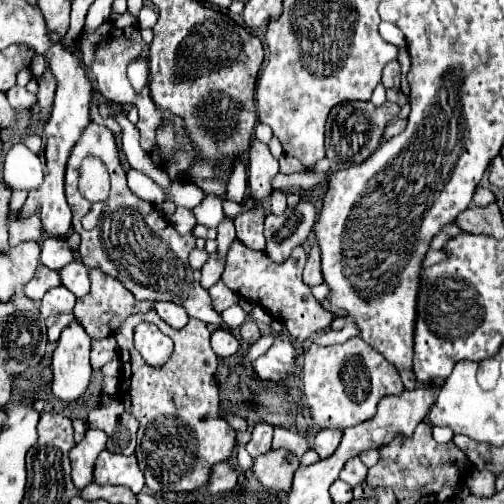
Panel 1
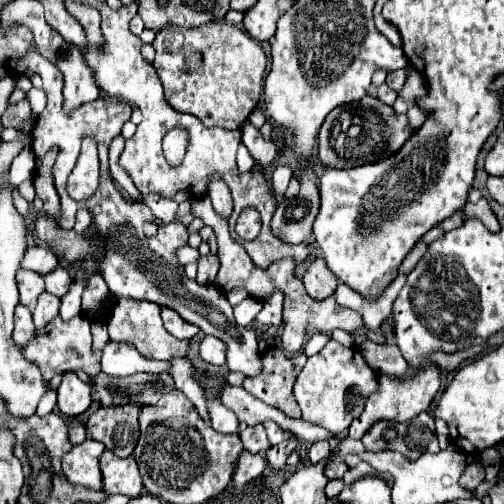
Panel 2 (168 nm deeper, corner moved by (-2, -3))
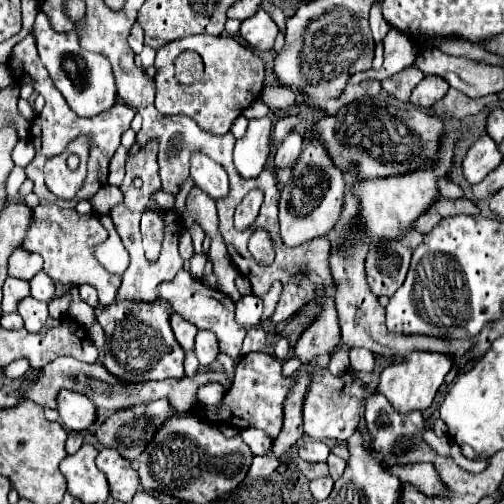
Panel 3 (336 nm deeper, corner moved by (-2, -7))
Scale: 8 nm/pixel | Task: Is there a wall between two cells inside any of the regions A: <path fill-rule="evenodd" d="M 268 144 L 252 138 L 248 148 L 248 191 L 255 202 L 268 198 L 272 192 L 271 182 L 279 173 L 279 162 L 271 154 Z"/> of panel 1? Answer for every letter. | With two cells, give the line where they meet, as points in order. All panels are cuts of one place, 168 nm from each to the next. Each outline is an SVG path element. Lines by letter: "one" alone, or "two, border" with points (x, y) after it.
A: one

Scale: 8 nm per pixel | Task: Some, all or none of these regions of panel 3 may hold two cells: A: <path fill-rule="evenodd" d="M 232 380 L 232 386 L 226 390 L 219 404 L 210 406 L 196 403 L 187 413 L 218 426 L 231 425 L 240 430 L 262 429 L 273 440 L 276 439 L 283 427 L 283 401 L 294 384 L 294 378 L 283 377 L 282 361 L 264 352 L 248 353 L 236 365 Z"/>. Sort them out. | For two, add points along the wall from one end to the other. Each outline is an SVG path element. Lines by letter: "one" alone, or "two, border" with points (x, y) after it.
A: one

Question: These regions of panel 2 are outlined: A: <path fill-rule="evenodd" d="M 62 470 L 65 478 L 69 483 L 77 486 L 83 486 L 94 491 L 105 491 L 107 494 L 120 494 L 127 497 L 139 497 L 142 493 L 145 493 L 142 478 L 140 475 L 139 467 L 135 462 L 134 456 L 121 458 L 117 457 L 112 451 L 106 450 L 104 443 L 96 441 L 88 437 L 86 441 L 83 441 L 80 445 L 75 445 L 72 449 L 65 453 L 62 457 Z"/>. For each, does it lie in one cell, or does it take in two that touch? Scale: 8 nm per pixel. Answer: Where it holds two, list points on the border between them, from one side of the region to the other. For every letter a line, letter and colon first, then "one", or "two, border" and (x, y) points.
A: two, border (105, 449), (99, 458), (102, 489)

